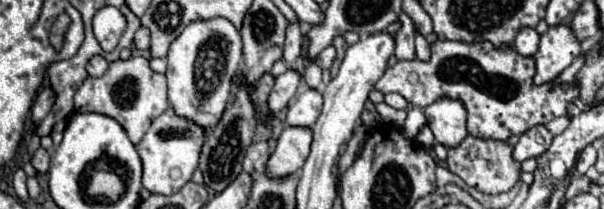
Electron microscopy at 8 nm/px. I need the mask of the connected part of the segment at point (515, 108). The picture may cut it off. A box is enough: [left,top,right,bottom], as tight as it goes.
[376,41,578,141]

